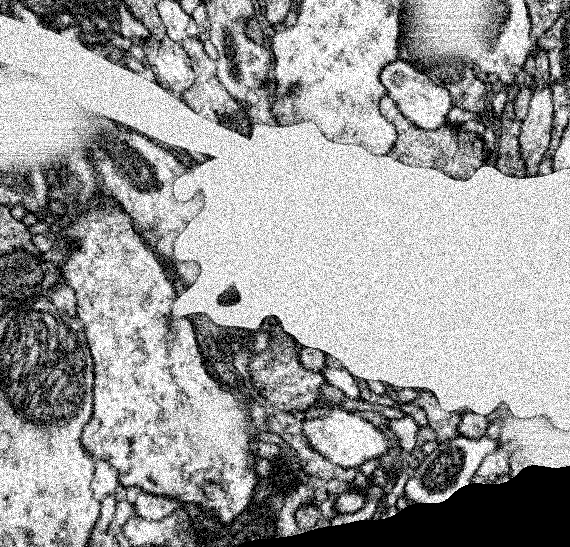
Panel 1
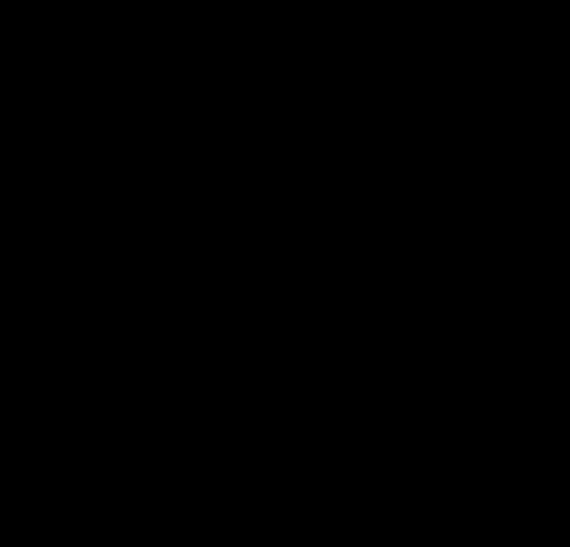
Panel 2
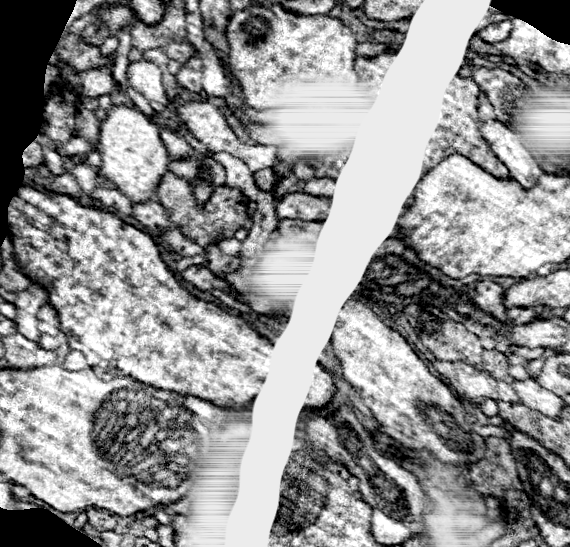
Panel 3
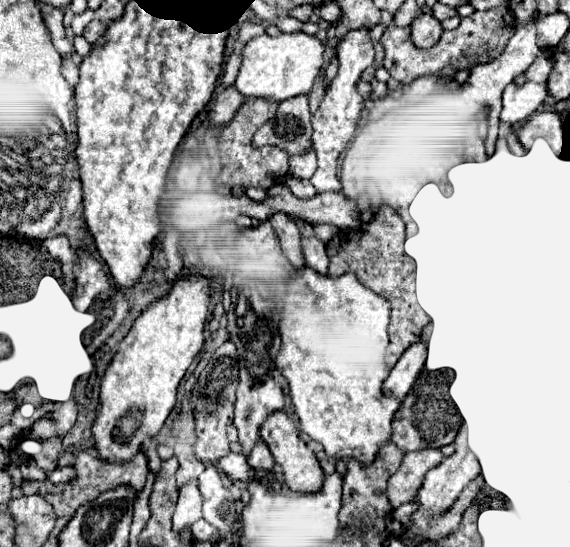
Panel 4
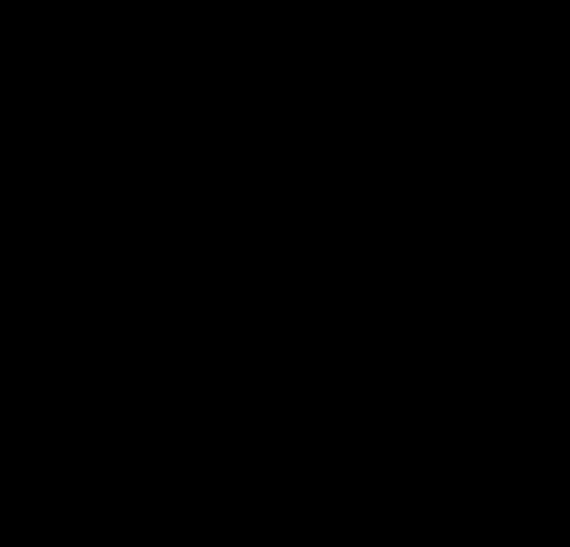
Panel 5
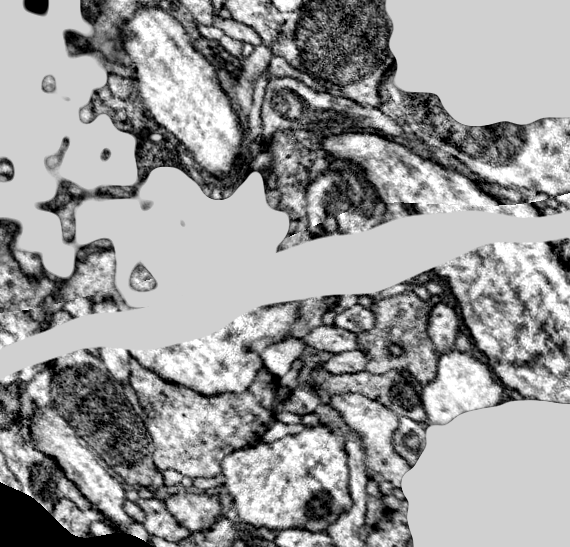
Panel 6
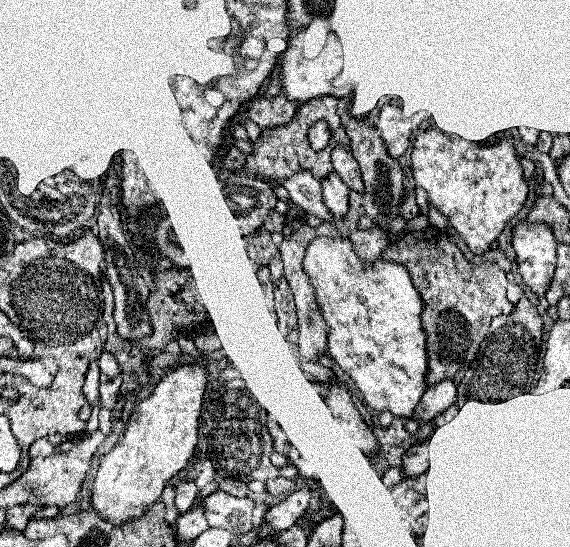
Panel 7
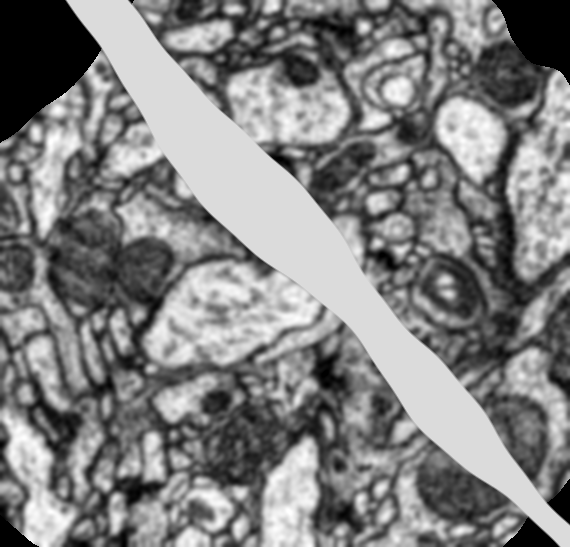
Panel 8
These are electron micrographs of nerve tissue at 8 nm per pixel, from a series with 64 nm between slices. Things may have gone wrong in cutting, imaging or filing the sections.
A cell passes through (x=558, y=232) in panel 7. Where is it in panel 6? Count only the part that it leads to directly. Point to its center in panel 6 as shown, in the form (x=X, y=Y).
(x=221, y=539)

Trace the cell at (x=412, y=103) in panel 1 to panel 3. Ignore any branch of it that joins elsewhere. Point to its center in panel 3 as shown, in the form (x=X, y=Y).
(x=508, y=146)

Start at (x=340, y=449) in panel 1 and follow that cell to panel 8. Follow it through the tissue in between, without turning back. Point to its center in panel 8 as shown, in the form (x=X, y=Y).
(x=475, y=138)

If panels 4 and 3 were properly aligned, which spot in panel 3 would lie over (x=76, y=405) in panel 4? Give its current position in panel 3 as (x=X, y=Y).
(x=421, y=478)

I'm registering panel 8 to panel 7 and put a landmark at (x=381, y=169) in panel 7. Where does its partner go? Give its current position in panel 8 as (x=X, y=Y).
(x=359, y=154)

